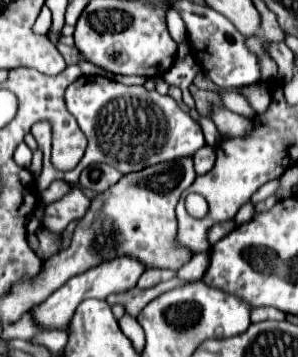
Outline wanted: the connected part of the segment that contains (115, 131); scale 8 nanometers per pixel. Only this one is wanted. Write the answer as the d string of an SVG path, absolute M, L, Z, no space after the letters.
M83 75L67 87L65 105L67 111L77 119L89 145L83 159L79 161L79 167L75 167L73 171L57 171L51 163L51 125L47 121L35 123L31 133L45 155L43 171L37 177L39 191L45 191L49 183L55 179L63 179L69 185L77 185L81 171L89 163L109 163L121 173L131 173L131 171L141 171L159 161L171 161L183 155L193 155L197 149L205 145L201 125L191 117L189 111L179 109L173 97L159 95L157 91L147 91L145 87L127 87L119 81L101 75L93 77Z

